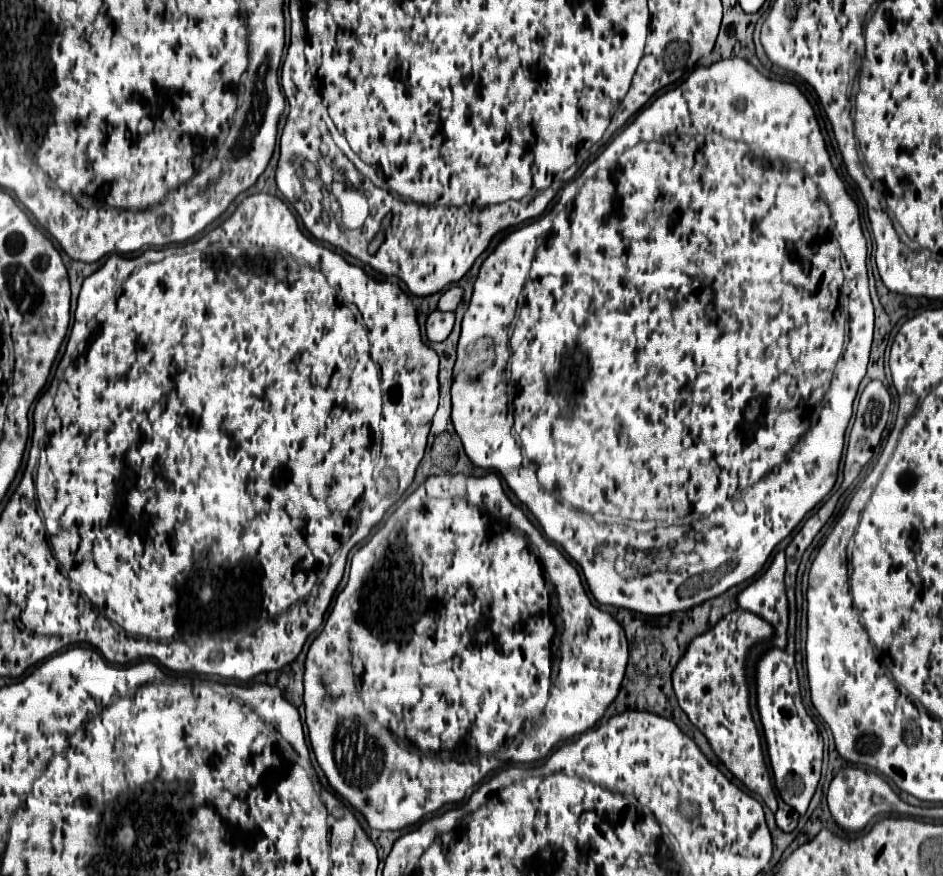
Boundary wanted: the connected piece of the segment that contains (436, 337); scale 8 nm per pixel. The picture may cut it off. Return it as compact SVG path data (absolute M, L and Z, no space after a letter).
M443 311L429 313L427 323L425 323L427 339L433 341L433 343L445 341L449 337L451 329L453 329L453 323L455 323L455 315L453 313L443 313Z

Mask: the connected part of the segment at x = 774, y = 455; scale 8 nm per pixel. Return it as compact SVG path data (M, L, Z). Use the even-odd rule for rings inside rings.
M733 57L733 59L723 59L723 61L717 61L717 63L713 63L713 65L709 65L709 67L697 67L697 69L695 69L695 71L693 71L693 73L691 73L691 75L689 75L689 77L687 77L687 79L685 79L685 81L683 81L683 83L681 83L681 85L679 85L679 87L675 87L675 89L673 89L673 91L667 91L667 93L665 93L665 95L661 95L661 97L657 97L657 99L655 99L655 101L653 101L653 103L651 103L651 105L649 105L649 107L647 107L647 109L643 109L643 111L641 111L641 113L639 113L639 115L637 115L637 119L635 119L635 121L633 121L633 123L631 123L631 125L629 125L629 127L627 127L627 129L625 129L625 131L620 131L620 132L619 132L619 133L617 133L617 134L616 134L616 135L615 135L615 136L614 136L614 137L613 137L613 138L614 138L614 139L612 139L612 140L611 140L611 141L610 141L610 142L609 142L609 143L608 143L608 144L607 144L607 147L606 147L606 148L605 148L605 149L604 149L604 151L603 151L603 152L602 152L602 153L601 153L601 154L600 154L600 155L599 155L599 157L598 157L598 158L597 158L597 159L596 159L596 160L595 160L595 161L593 161L593 162L592 162L592 163L591 163L591 164L589 164L589 165L588 165L588 167L587 167L587 168L586 168L586 169L585 169L585 170L584 170L584 171L582 171L582 172L581 172L581 173L580 173L580 174L579 174L579 175L578 175L578 176L577 176L577 177L575 177L575 178L574 178L574 179L573 179L573 180L571 180L571 181L569 181L569 183L567 183L567 185L565 185L565 187L563 187L563 189L562 189L562 191L561 191L561 192L560 192L560 195L559 195L559 201L557 201L557 203L555 203L555 205L553 205L553 209L551 209L551 211L549 211L549 213L547 213L547 215L543 215L543 217L541 217L541 219L537 219L537 221L533 221L533 223L529 223L529 225L523 225L523 227L521 227L521 229L517 229L517 231L513 231L513 233L509 233L509 235L507 235L507 237L503 237L503 239L501 239L501 241L499 241L499 245L497 245L497 247L495 247L495 251L493 251L493 253L491 253L491 255L489 255L489 257L487 257L487 259L485 259L485 261L483 261L483 265L481 265L481 269L479 269L479 275L477 275L477 279L475 279L475 285L473 285L473 297L471 297L471 301L469 301L469 307L467 307L467 311L465 311L465 315L463 315L463 323L461 323L461 337L459 337L459 345L457 345L457 352L456 352L456 362L455 362L455 365L454 365L454 367L453 367L453 382L452 382L452 386L451 386L451 401L452 401L452 412L451 412L451 421L453 421L453 427L455 427L455 433L457 433L457 435L459 435L459 439L461 439L461 443L463 443L463 449L465 449L465 453L467 453L467 457L469 457L469 461L471 461L471 463L473 463L473 465L475 465L475 467L481 467L481 469L487 469L487 471L497 471L497 473L501 473L501 477L503 477L503 479L505 479L505 481L507 481L507 485L509 485L509 489L511 489L511 491L513 491L513 493L515 493L515 497L517 497L517 499L519 499L519 501L521 501L521 503L523 503L523 505L527 505L527 509L529 509L529 511L531 511L531 513L533 513L533 517L535 517L535 519L537 519L537 521L539 521L539 525L541 525L541 529L543 529L543 533L545 533L545 537L547 537L547 539L549 539L549 541L553 541L553 543L557 543L557 545L561 545L561 547L563 547L563 551L565 551L565 553L567 553L567 555L569 555L569 557L571 557L571 559L573 559L573 561L577 561L577 563L579 563L579 565L581 565L581 569L583 569L583 573L585 573L585 579L587 579L587 585L589 585L589 589L591 589L591 593L593 593L593 597L595 597L595 599L597 599L597 601L599 601L599 603L603 603L603 605L613 605L613 607L623 607L623 609L631 609L631 611L637 611L637 613L643 613L643 615L667 615L667 613L675 613L675 611L685 611L685 609L691 609L691 607L695 607L695 605L699 605L699 603L703 603L703 601L707 601L707 599L713 599L713 597L717 597L717 595L721 595L721 593L725 593L725 591L727 591L727 589L729 589L729 587L733 587L733 585L739 585L739 583L743 583L743 581L747 581L747 579L751 579L751 577L753 577L753 575L757 575L757 573L759 573L759 571L761 571L761 569L763 569L763 565L765 565L765 561L767 561L767 559L769 559L769 555L771 555L771 551L773 551L773 549L775 549L775 545L777 545L777 543L781 543L781 541L783 541L783 539L785 539L785 537L787 537L787 535L789 535L789 533L791 533L791 531L793 531L793 529L795 529L795 527L797 527L797 525L799 525L799 523L801 523L801 519L803 519L803 517L805 517L805 515L807 515L807 513L809 513L809 511L811 511L811 509L813 509L813 507L815 507L815 505L817 505L817 503L821 503L821 501L823 501L823 499L825 499L825 497L827 497L827 493L829 493L829 491L831 491L831 489L833 489L833 485L835 485L835 481L837 481L837 469L839 469L839 461L841 461L841 453L843 453L843 441L845 441L845 429L847 429L847 425L849 425L849 419L851 419L851 407L853 407L853 401L855 401L855 395L857 395L857 389L859 389L859 383L861 383L861 381L863 381L863 377L865 377L865 371L867 371L867 363L869 363L869 356L870 356L870 353L871 353L871 343L872 343L872 341L873 341L873 319L875 319L875 317L873 317L873 303L872 303L872 300L871 300L871 296L870 296L870 290L869 290L869 282L868 282L868 274L867 274L867 263L865 263L865 259L867 259L867 249L865 249L865 237L863 237L863 231L861 231L861 221L859 221L859 209L857 209L857 205L855 205L855 201L853 201L853 199L851 199L851 197L849 197L849 195L847 195L847 191L845 191L845 185L843 185L843 181L841 181L841 179L839 179L839 175L837 175L837 171L835 171L835 169L833 169L833 165L831 165L831 159L829 159L829 153L827 153L827 149L825 149L825 141L823 141L823 135L821 135L821 129L819 129L819 123L817 123L817 119L815 119L815 111L813 111L813 107L811 107L811 105L809 105L809 101L807 101L807 99L805 99L805 95L803 95L803 93L801 93L801 91L799 91L799 89L797 89L797 87L795 87L795 85L793 85L793 83L785 83L785 81L775 81L775 79L767 79L767 77L763 77L763 75L761 75L761 73L759 73L759 71L757 71L757 69L755 69L755 67L753 67L753 65L751 65L751 63L749 63L749 61L745 61L745 59L737 59L737 57ZM483 337L491 337L491 339L493 339L493 347L495 347L495 353L497 353L497 357L495 357L495 361L493 361L493 353L491 353L491 345L485 345L485 343L483 343L483 341L479 341L479 339L483 339ZM475 341L477 341L477 345L473 345L473 349L469 349L469 361L465 361L465 347L467 347L467 345L471 345L471 343L475 343ZM509 359L511 359L511 375L509 375L509 377L507 377L507 361L509 361ZM463 361L465 361L465 363L467 363L467 365L469 365L469 371L473 371L473 373L479 373L479 371L481 371L481 369L487 369L487 371L485 371L485 373L481 373L481 375L479 375L479 377L477 377L477 379L471 379L471 377L469 377L469 375L467 375L467 373L465 373L465 371L463 371ZM613 515L619 515L619 517L621 517L621 519L631 519L631 521L659 521L659 523L667 523L667 525L671 525L671 527L673 527L673 535L671 535L671 537L659 537L659 535L661 535L661 533L659 533L659 531L651 531L651 533L639 533L639 531L635 531L635 529L633 529L633 527L629 527L629 525L623 525L623 523L611 523L611 521L609 521L609 519L607 519L607 517L613 517ZM619 537L621 537L621 539L623 539L623 545L625 545L625 553L623 553L623 555L621 555L621 561L623 561L623 567L625 567L625 569L623 569L623 571L621 571L621 575L619 575L619 573L617 573L617 571L615 571L615 559L617 559L617 553L615 553L615 545L617 545L617 539L619 539ZM689 553L697 553L697 555L699 555L699 557L701 557L701 563L683 563L683 561L687 561L687 559L685 559L685 557L687 557L687 555L689 555Z

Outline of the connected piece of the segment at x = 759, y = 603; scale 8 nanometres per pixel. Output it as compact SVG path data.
M779 551L769 569L737 595L739 609L751 611L773 625L773 637L769 644L775 647L787 645L787 597L783 575L785 553Z

